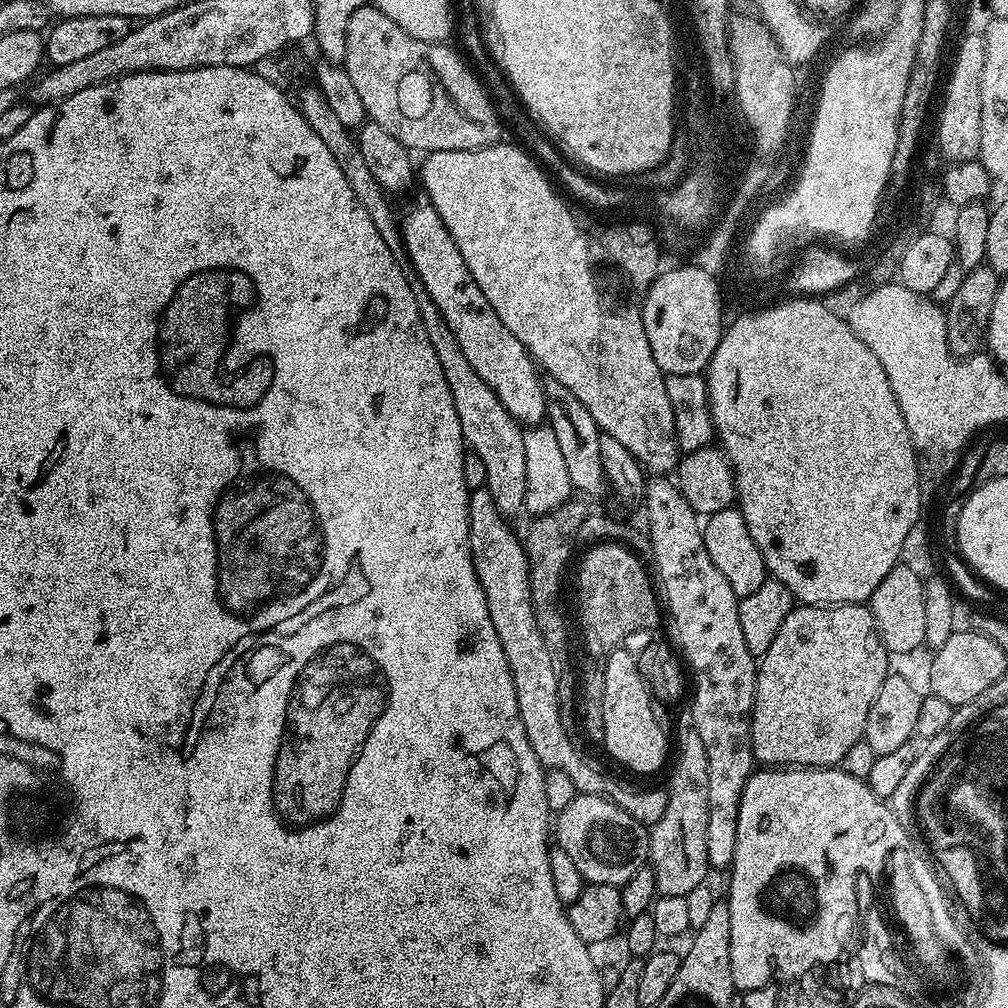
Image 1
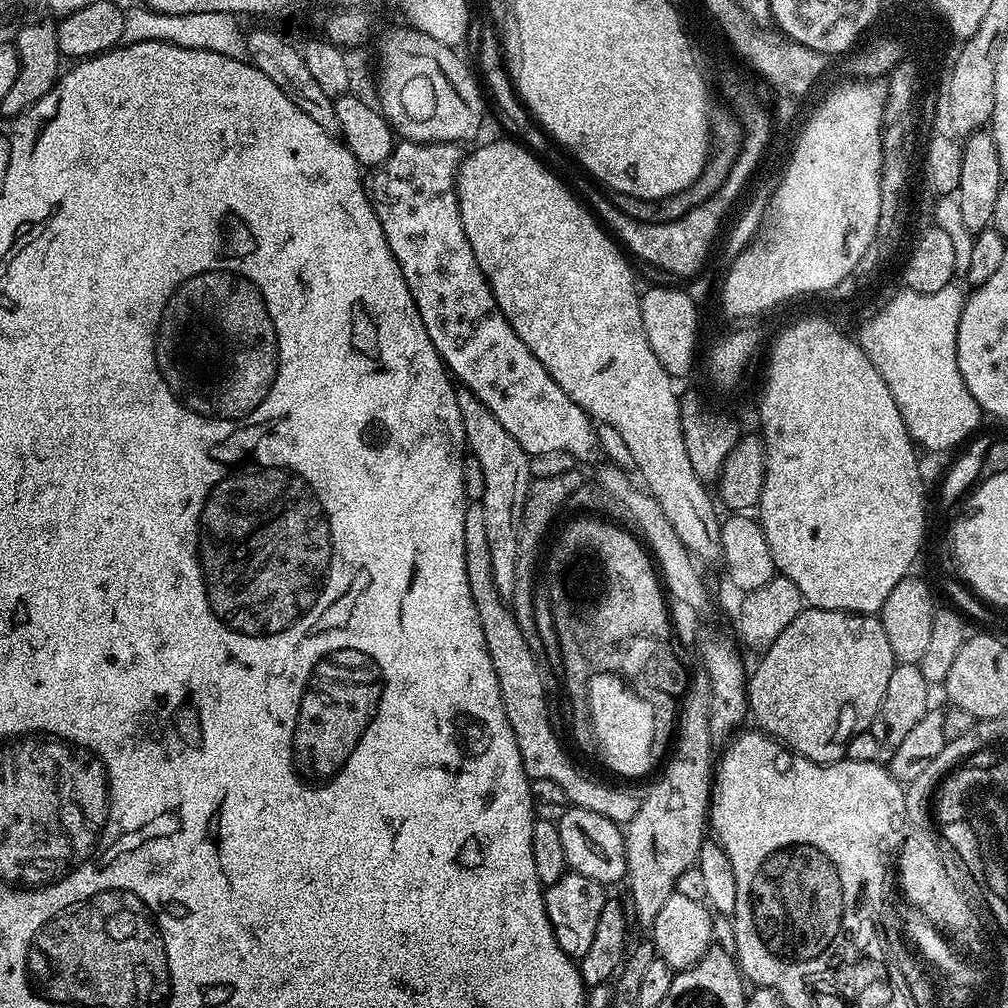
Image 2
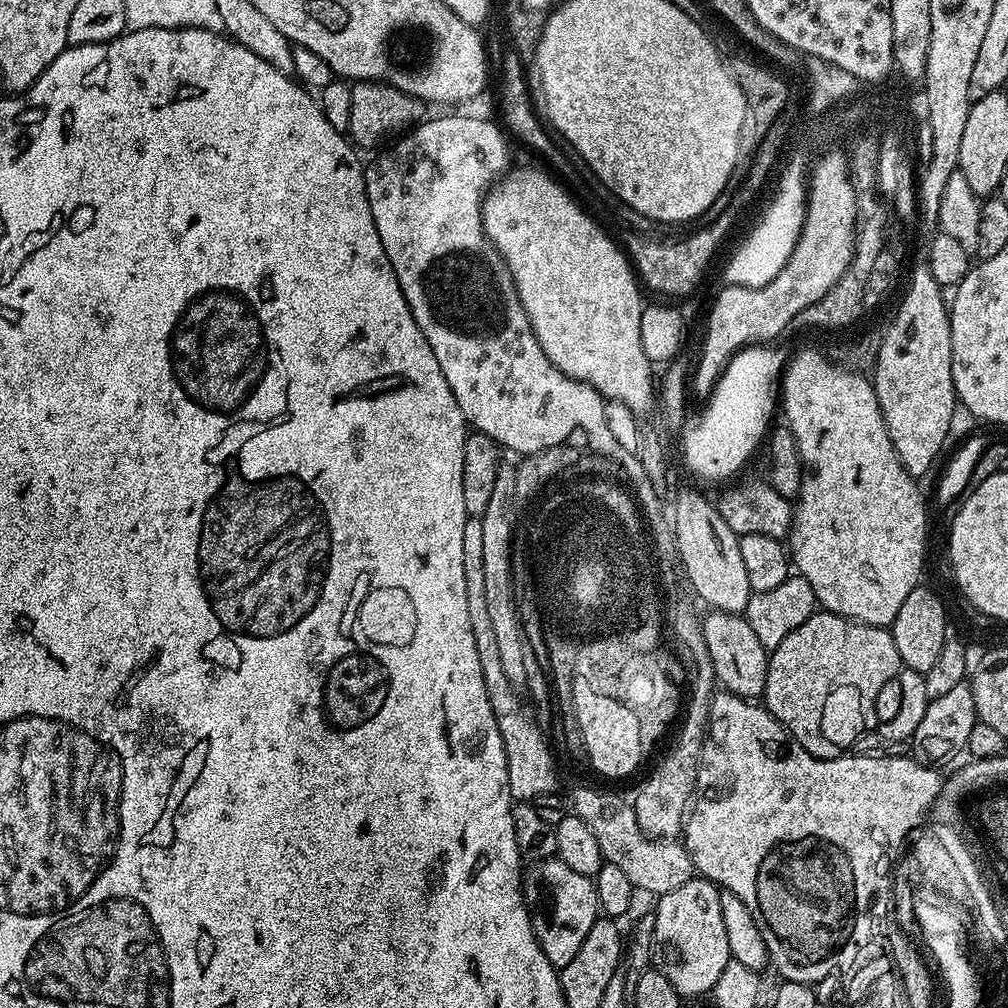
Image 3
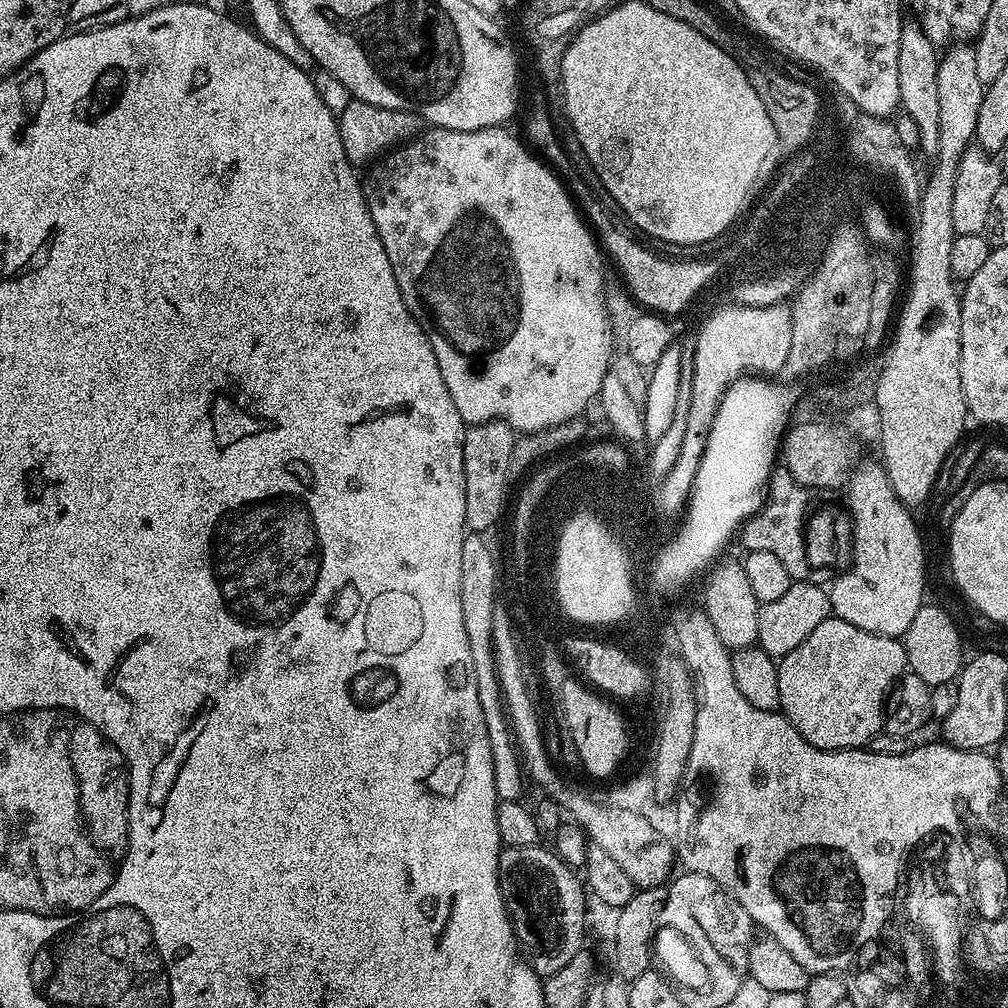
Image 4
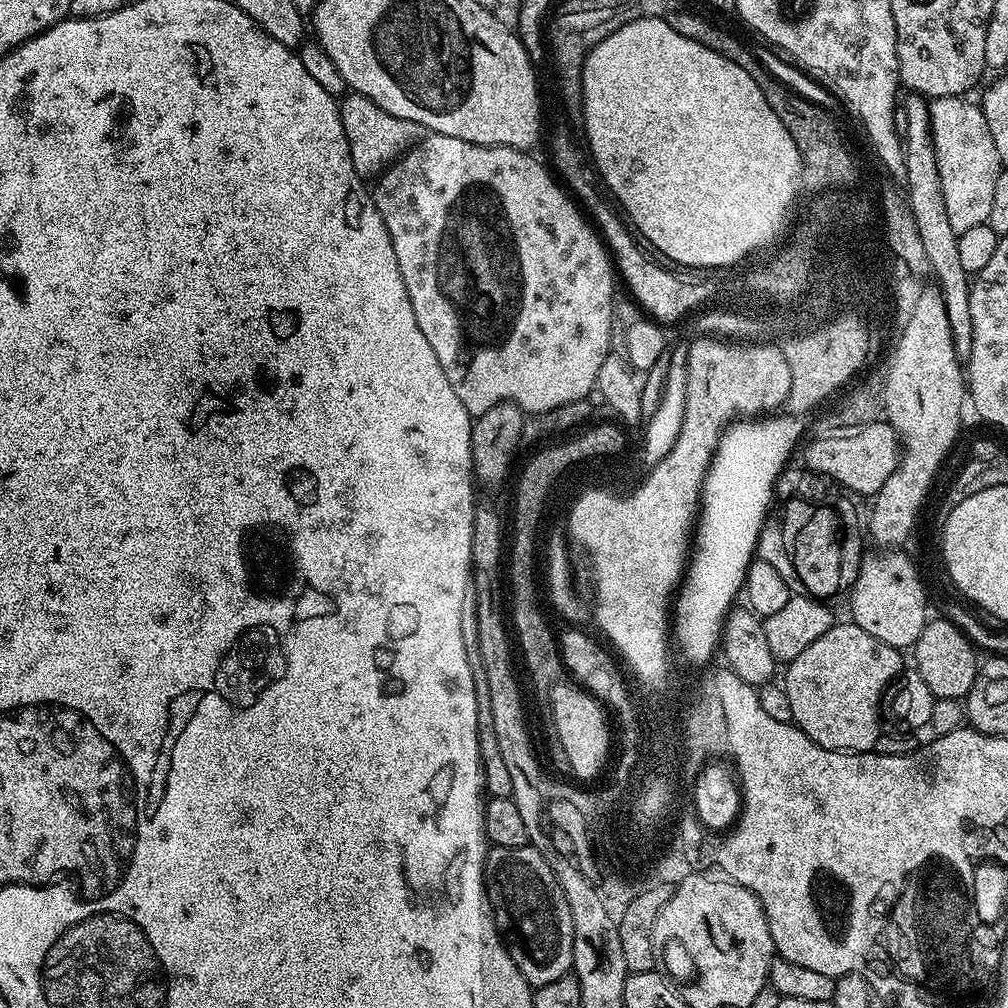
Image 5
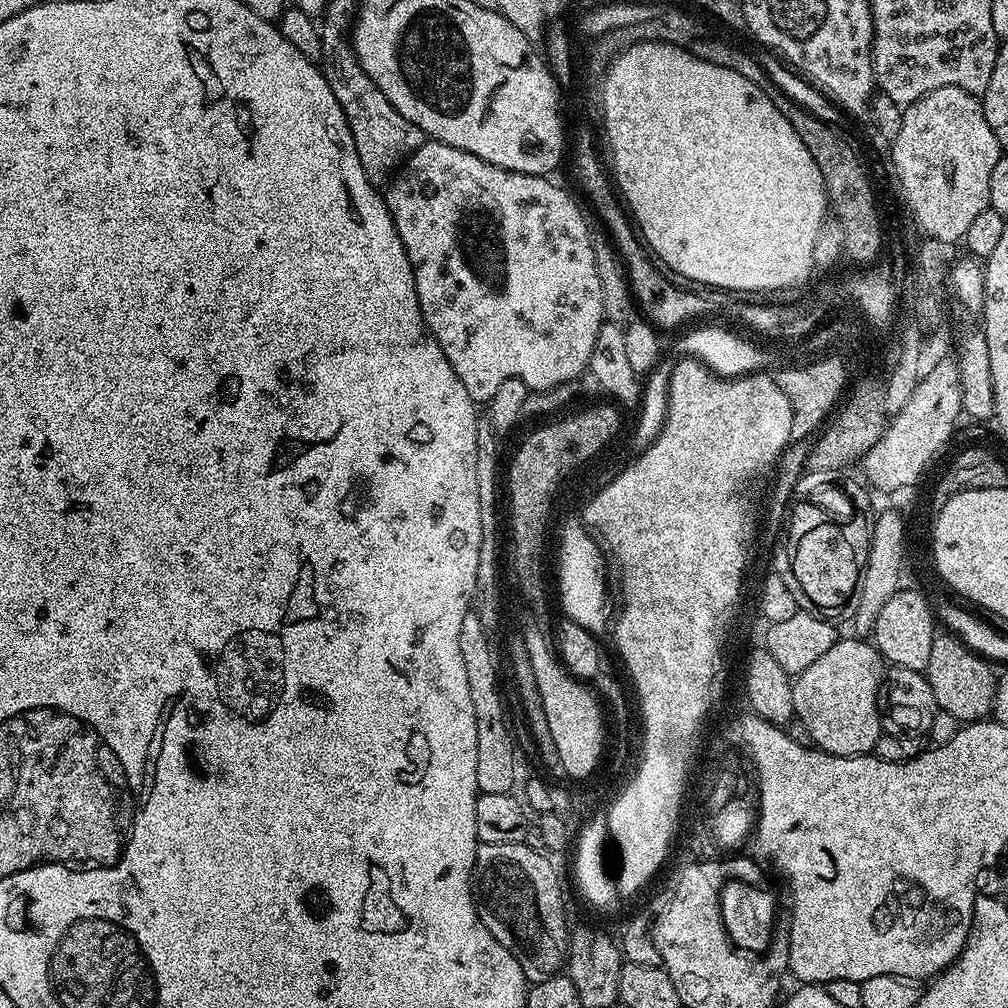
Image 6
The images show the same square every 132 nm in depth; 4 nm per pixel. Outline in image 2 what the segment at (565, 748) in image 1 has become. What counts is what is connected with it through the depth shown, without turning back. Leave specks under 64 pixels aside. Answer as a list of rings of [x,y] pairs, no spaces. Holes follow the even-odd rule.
[[[472,502],[464,509],[464,525],[462,526],[462,542],[464,543],[464,557],[466,558],[466,578],[470,582],[470,594],[474,598],[474,606],[478,610],[478,618],[482,622],[482,634],[486,634],[486,650],[490,654],[490,662],[494,662],[494,674],[498,674],[498,690],[502,690],[502,706],[506,710],[506,718],[510,728],[514,730],[514,738],[518,742],[518,752],[522,754],[524,773],[529,781],[538,778],[550,778],[566,790],[569,805],[582,810],[594,810],[594,814],[602,814],[610,818],[610,822],[627,826],[638,813],[641,797],[627,792],[624,788],[615,788],[612,784],[603,784],[592,776],[580,776],[576,764],[564,753],[556,732],[552,729],[552,720],[548,717],[548,696],[544,693],[544,676],[540,673],[541,661],[530,650],[526,633],[518,626],[515,614],[506,603],[505,597],[494,586],[494,574],[490,570],[490,546],[486,539],[486,514],[483,503]]]

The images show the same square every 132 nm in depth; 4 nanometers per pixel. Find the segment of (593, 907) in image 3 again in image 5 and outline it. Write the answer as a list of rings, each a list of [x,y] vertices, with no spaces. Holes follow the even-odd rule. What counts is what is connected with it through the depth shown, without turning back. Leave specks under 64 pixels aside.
[[[531,846],[489,847],[484,860],[484,889],[500,938],[529,985],[554,982],[554,978],[562,978],[572,972],[574,924],[570,908],[554,871],[550,870],[540,853]]]

